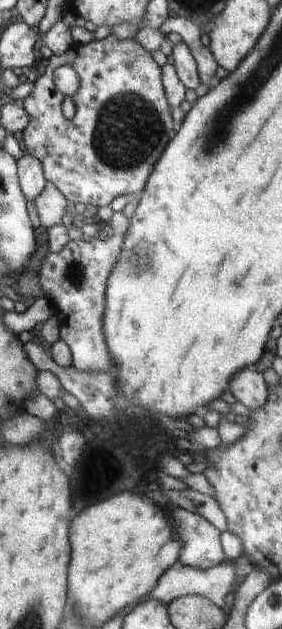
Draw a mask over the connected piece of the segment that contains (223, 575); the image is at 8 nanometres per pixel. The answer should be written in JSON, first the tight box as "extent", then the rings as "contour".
{"extent":[145,561,237,610],"contour":[[[179,561],[162,575],[154,591],[145,598],[162,600],[169,605],[186,595],[198,595],[207,598],[222,610],[225,601],[232,597],[230,593],[237,583],[237,567],[233,563],[223,563],[209,569],[199,569],[181,564]]]}

